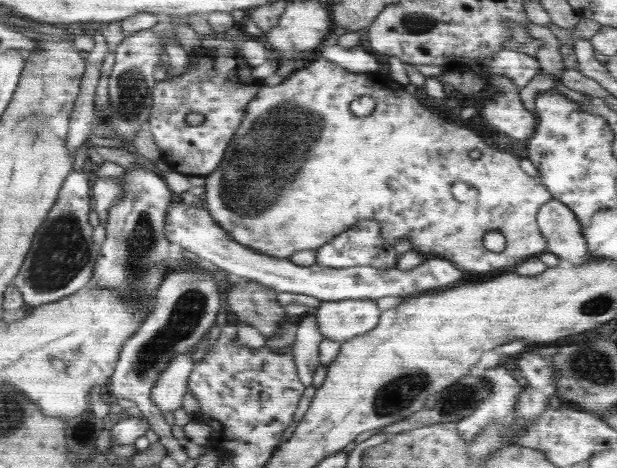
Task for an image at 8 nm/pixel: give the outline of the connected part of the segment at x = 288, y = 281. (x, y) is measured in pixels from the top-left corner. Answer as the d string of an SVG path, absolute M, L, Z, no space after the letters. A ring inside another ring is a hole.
M183 201L173 202L167 209L165 216L165 235L171 243L179 245L183 251L190 251L199 258L204 258L230 275L240 277L242 280L256 281L259 285L280 292L293 292L293 294L307 294L314 296L321 302L339 300L369 300L377 301L385 296L407 298L415 294L429 294L437 290L457 286L469 280L465 278L465 271L443 257L429 256L423 264L409 270L396 267L378 269L372 266L354 266L347 268L327 268L313 264L313 266L299 266L285 258L273 258L261 252L255 252L247 246L235 242L227 231L223 230L216 220L209 214L206 207L197 207Z

